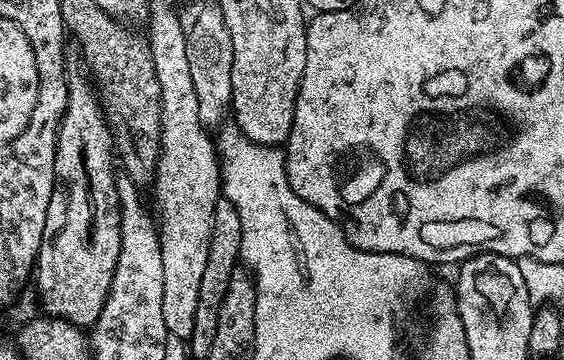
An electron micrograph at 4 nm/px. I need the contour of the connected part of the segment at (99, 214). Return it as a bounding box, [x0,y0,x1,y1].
[37,74,123,329]

